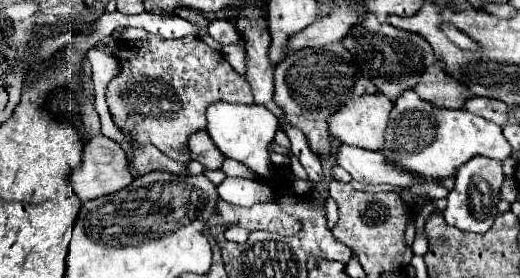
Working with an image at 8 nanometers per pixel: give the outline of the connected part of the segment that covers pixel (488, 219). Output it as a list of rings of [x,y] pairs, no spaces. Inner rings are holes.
[[[477,157],[457,169],[455,175],[455,187],[447,195],[447,207],[443,211],[443,217],[447,225],[457,227],[461,231],[471,231],[471,233],[485,233],[493,225],[497,217],[497,203],[499,203],[499,189],[503,185],[503,171],[501,171],[501,161]]]

